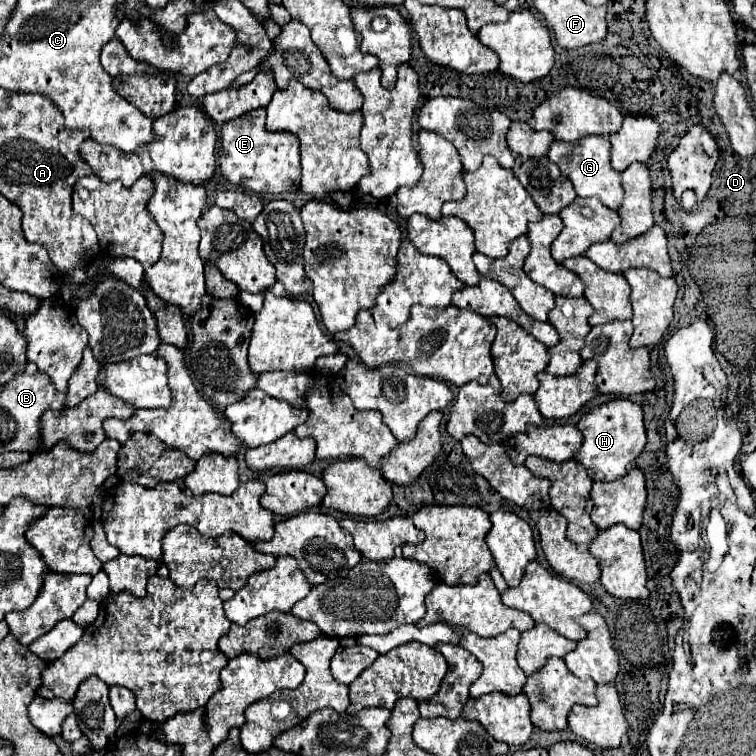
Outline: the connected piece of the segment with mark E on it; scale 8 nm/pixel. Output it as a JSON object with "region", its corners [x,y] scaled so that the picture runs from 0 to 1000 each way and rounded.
{"region":[[[352,144],[328,147],[294,168],[291,224],[296,234],[333,255],[386,258],[397,250],[397,189],[381,173],[352,173]]]}

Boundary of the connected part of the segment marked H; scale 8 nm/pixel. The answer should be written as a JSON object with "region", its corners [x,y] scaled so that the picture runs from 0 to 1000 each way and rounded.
{"region":[[[810,528],[775,546],[765,567],[772,575],[772,586],[762,599],[762,610],[770,612],[786,636],[812,636],[831,626],[831,615],[841,610],[854,589],[854,570],[849,560],[849,538],[833,528]]]}

